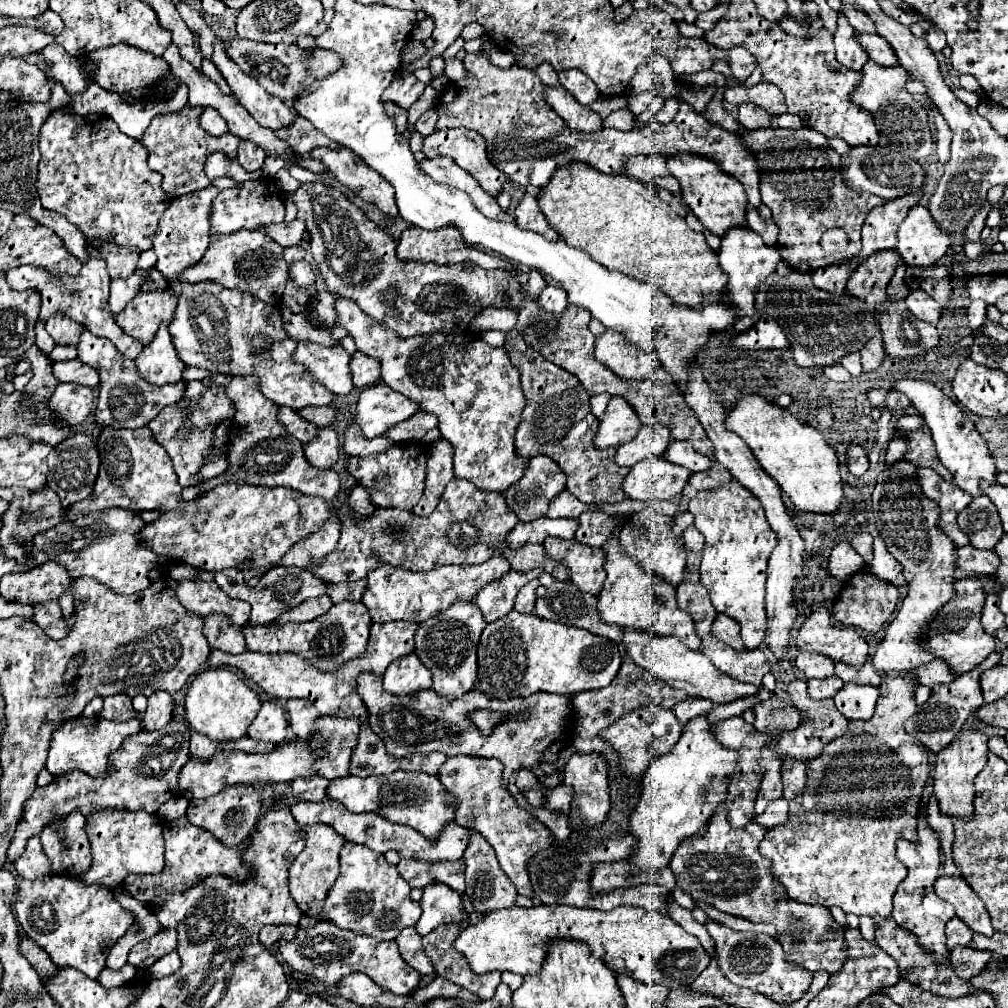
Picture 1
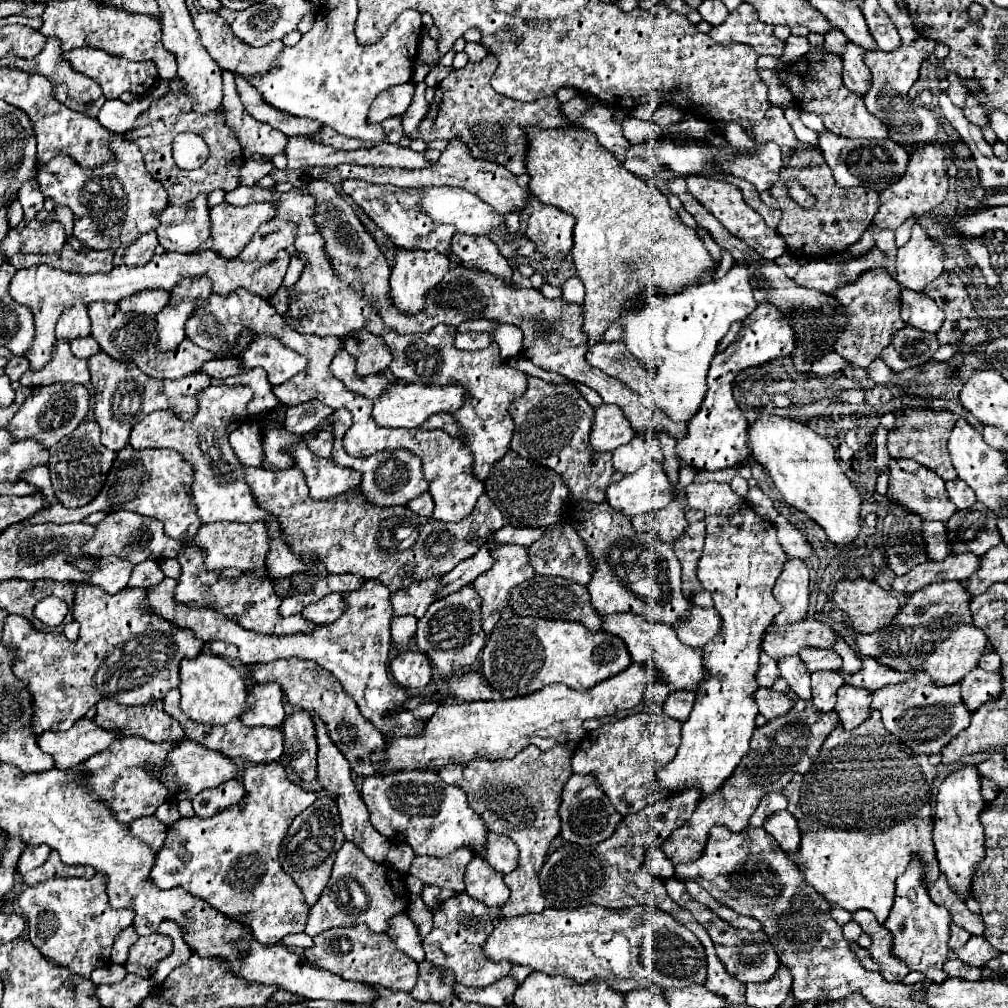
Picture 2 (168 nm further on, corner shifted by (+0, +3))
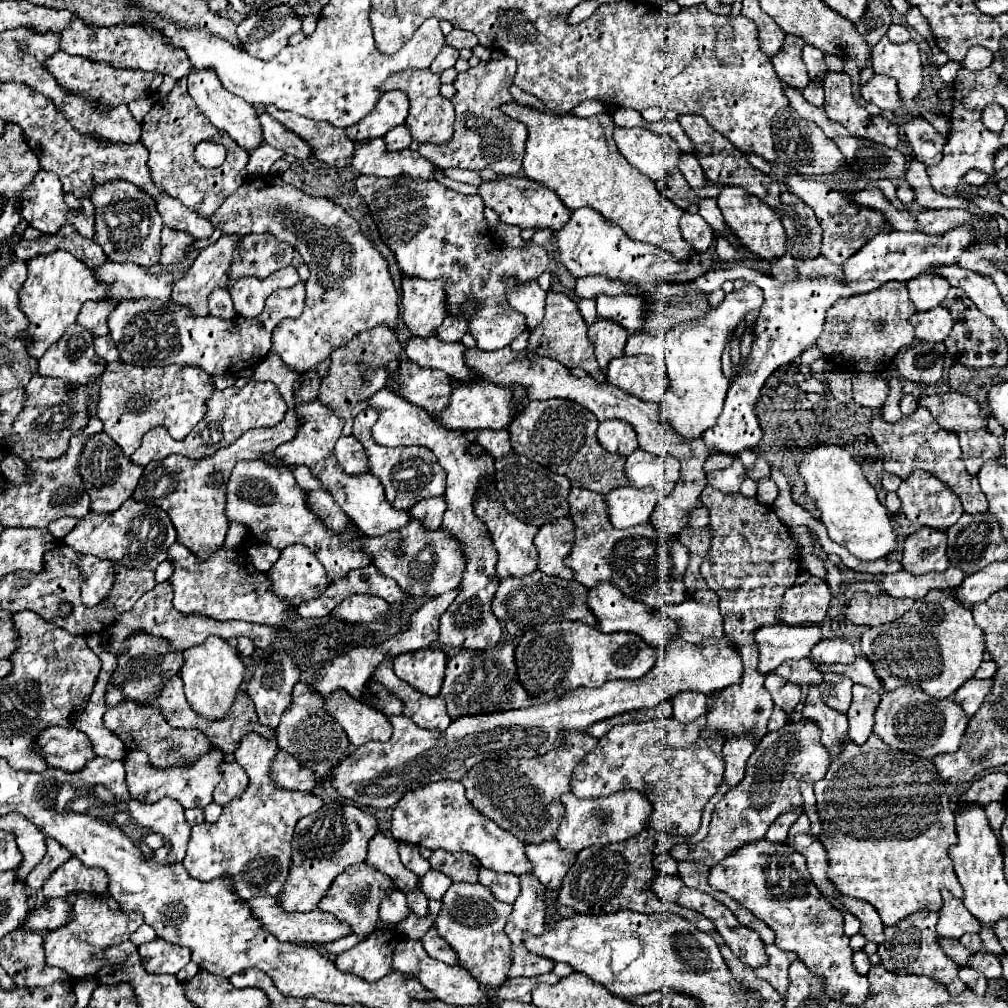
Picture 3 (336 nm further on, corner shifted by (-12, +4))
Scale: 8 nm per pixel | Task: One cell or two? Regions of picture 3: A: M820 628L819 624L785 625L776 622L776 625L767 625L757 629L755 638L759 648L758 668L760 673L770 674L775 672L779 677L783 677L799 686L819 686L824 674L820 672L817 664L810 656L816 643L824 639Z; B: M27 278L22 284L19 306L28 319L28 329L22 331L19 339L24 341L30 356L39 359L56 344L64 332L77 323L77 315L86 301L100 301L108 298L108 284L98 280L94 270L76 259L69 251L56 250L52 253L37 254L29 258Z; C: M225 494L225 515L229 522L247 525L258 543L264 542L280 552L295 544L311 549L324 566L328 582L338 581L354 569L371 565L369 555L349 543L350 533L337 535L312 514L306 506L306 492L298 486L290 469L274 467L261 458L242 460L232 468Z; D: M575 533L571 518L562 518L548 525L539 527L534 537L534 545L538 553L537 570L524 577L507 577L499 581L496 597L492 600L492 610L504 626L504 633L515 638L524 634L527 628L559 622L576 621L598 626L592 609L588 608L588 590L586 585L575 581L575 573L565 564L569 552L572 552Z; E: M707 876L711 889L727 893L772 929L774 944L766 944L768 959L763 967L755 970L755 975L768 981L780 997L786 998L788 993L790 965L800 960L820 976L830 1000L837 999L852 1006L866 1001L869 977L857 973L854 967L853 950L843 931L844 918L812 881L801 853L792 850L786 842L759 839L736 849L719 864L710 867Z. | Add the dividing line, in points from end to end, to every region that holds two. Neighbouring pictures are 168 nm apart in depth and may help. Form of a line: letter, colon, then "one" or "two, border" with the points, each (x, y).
A: two, border (809, 657), (787, 660), (781, 663), (775, 671)
B: one
C: one
D: two, border (537, 570), (539, 569), (553, 576), (574, 579)
E: two, border (774, 944), (780, 948), (792, 951), (797, 959)

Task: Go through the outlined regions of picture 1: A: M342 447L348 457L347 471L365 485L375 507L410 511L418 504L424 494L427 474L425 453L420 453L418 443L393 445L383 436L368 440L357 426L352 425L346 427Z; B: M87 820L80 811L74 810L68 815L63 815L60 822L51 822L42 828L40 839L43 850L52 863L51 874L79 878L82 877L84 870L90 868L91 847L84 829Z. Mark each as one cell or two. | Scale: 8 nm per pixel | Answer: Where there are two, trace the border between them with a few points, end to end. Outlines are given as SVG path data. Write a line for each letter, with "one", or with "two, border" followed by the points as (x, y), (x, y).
A: two, border (393, 445), (379, 452), (348, 458)
B: one

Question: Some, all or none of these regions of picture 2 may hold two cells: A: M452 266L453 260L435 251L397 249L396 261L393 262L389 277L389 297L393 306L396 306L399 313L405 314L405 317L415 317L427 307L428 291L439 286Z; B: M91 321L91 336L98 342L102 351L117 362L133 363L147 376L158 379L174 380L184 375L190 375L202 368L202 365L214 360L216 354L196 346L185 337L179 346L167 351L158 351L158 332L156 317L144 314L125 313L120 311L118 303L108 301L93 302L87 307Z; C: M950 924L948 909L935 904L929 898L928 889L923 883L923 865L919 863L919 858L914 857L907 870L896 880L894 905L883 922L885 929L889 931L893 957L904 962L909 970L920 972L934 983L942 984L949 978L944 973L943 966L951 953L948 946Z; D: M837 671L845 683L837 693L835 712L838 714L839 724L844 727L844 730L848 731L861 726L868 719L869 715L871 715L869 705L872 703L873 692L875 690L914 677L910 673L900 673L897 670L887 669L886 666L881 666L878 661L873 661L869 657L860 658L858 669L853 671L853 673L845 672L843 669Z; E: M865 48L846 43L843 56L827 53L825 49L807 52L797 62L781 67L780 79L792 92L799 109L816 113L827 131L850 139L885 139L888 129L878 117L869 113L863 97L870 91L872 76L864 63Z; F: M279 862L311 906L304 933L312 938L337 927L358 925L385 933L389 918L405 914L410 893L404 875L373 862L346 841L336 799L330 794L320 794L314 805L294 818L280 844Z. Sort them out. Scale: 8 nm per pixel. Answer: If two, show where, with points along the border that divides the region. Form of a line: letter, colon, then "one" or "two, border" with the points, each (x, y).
A: one
B: one
C: one
D: two, border (844, 683), (863, 687), (872, 692)
E: two, border (841, 56), (843, 84), (850, 91), (862, 97)
F: two, border (345, 840), (336, 851), (330, 875), (319, 896), (311, 906)

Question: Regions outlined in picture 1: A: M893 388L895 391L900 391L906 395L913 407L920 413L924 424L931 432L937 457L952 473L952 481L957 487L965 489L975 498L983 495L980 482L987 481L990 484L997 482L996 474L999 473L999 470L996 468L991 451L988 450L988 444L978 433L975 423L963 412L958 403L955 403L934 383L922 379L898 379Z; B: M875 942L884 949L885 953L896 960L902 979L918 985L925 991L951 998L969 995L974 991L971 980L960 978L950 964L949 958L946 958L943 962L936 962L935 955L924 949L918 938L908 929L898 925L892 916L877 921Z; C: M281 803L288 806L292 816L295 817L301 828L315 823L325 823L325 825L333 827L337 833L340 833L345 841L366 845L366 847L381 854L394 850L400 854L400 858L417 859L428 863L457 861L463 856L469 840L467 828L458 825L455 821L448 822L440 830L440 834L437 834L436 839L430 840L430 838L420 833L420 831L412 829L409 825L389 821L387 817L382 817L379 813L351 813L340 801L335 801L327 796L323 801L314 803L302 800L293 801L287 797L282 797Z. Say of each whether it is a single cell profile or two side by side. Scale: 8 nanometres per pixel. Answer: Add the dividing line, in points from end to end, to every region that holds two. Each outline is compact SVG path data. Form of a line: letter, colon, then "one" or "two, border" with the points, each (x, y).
A: one
B: one
C: one

